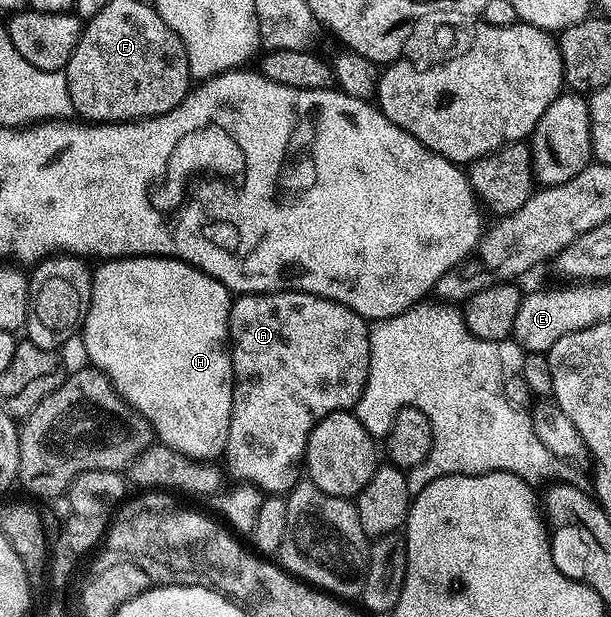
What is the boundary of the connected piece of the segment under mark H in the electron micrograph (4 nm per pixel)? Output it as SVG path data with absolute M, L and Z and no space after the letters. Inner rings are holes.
M117 257L107 259L91 279L91 299L81 322L87 360L111 381L111 387L144 417L154 436L174 453L211 461L227 447L233 407L235 372L229 352L233 294L208 273L174 257Z

